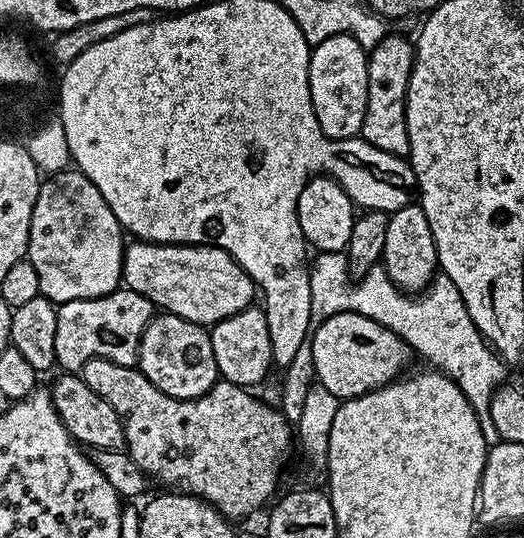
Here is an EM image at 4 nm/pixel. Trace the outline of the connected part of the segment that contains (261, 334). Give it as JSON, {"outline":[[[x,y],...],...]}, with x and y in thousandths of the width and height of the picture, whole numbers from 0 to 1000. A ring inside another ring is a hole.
{"outline":[[[496,569],[473,571],[456,582],[448,582],[448,589],[433,589],[426,597],[405,602],[399,625],[403,626],[403,649],[410,649],[410,678],[414,680],[416,699],[431,712],[447,712],[469,723],[483,723],[489,712],[504,708],[513,682],[523,680],[517,593]]]}

